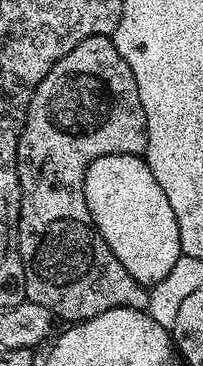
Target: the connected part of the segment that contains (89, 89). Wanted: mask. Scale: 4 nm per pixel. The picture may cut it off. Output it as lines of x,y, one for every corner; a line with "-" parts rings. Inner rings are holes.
109,36
88,38
88,40
76,46
62,61
58,62
54,71
40,83
34,93
34,97
31,99
30,114
27,116
25,132
22,133
20,138
24,150
26,149
26,158
20,161
18,165
18,177
22,181
22,196
24,198
22,202
22,220
20,222
20,248
22,262
26,265
26,295
29,304
49,309
55,318
62,320
63,317
66,323
87,321
104,311
112,311
113,309
145,310
146,305
150,302
147,286
136,283
136,279
132,279
132,275
128,275
128,271
124,271
124,263
120,263
120,259
116,259
116,255
112,255
108,243
104,243
104,239
88,211
88,203
86,202
86,172
94,161
113,153
142,155
147,152
150,143
149,135
146,132
144,107
140,103
138,84
128,67
128,63
124,63
120,51
116,51
113,40

